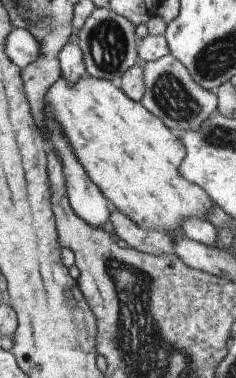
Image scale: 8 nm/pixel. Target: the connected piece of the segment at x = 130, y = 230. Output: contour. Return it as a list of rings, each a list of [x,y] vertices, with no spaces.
[[[116,209],[109,220],[115,231],[114,238],[123,240],[128,247],[153,255],[172,253],[172,236],[168,233],[140,228]]]

